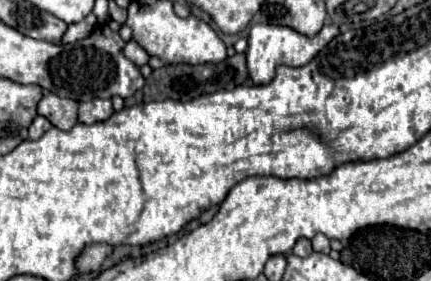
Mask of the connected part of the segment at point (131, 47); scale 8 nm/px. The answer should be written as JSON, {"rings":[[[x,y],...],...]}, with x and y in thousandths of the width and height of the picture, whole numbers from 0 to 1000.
{"rings":[[[299,146],[295,160],[290,160],[290,203],[295,210],[304,210],[318,238],[327,238],[327,231],[336,231],[341,224],[341,210],[346,210],[346,196],[313,153],[313,146]]]}

